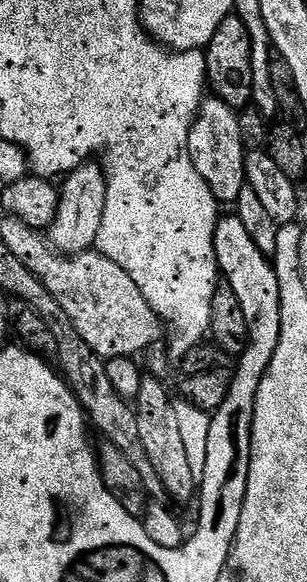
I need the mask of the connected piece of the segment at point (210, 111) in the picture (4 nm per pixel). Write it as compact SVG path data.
M215 97L205 98L190 129L188 148L190 161L194 161L194 169L198 169L198 177L210 185L210 193L214 193L217 204L236 204L248 181L246 152L242 145L242 126L239 125L237 108Z

